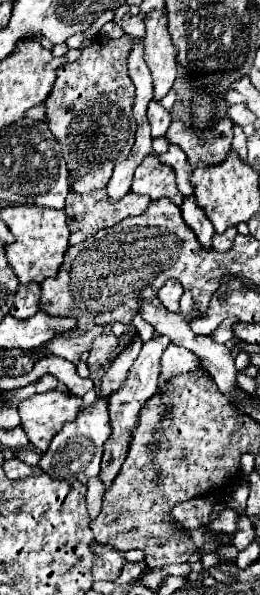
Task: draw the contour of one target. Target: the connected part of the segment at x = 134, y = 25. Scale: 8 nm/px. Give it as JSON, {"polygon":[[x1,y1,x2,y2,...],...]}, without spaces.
{"polygon":[[130,16,128,20,122,22,122,30,130,34,132,38,142,38,144,36,144,20,138,16]]}

